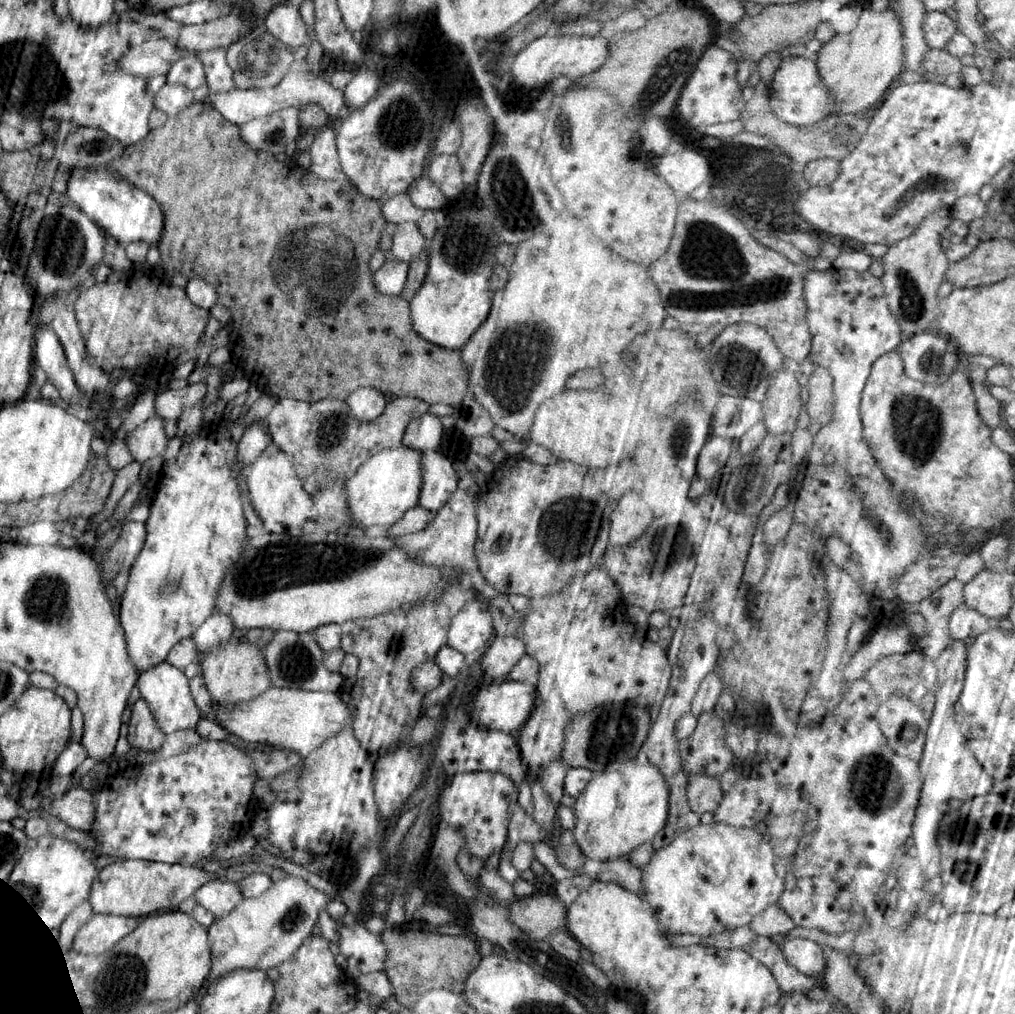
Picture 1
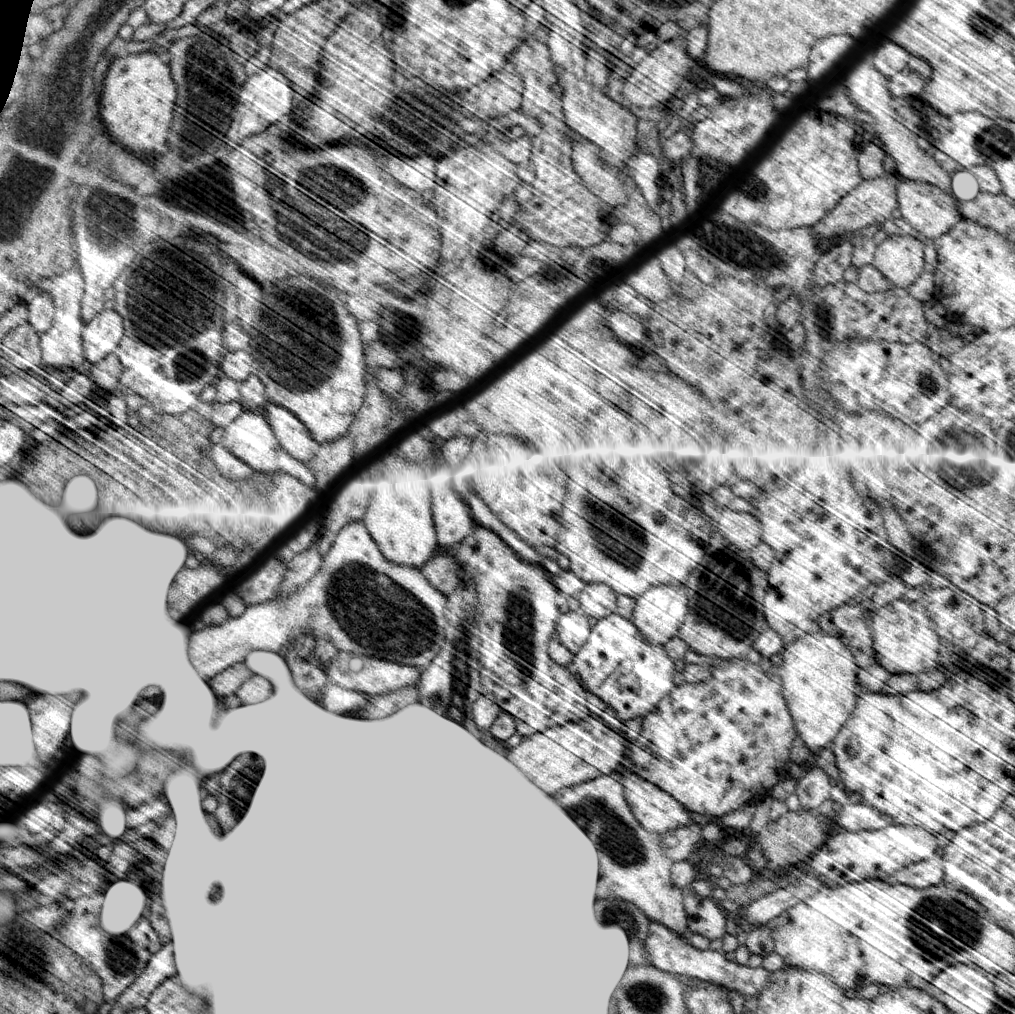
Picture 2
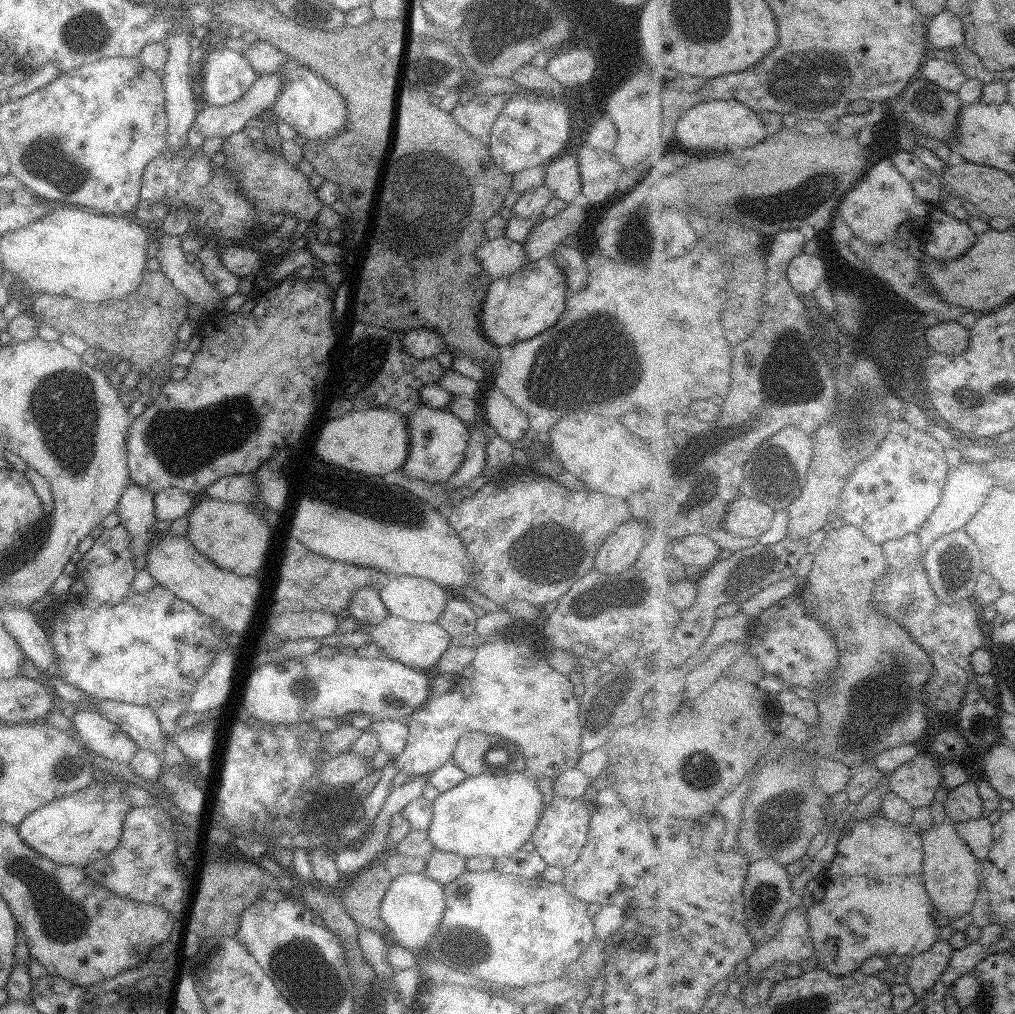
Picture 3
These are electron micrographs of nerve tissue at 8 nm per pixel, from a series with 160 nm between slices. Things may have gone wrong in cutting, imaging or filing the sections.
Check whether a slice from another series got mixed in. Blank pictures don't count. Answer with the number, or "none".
none

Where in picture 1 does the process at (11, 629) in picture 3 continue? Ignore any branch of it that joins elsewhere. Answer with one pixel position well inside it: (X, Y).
(75, 808)

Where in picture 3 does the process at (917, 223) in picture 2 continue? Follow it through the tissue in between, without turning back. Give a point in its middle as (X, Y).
(952, 868)

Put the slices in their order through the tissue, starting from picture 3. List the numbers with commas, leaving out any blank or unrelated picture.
3, 1, 2

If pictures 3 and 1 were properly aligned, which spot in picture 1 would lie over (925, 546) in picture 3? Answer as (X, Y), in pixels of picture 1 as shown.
(904, 365)

